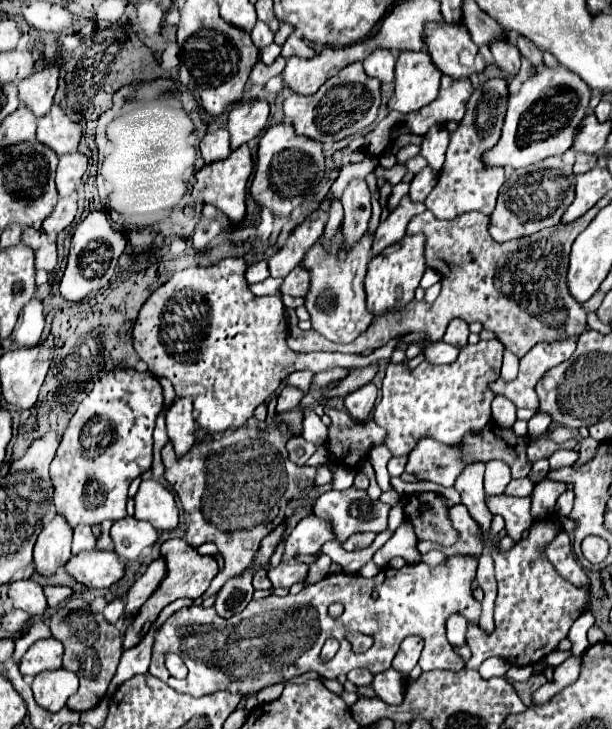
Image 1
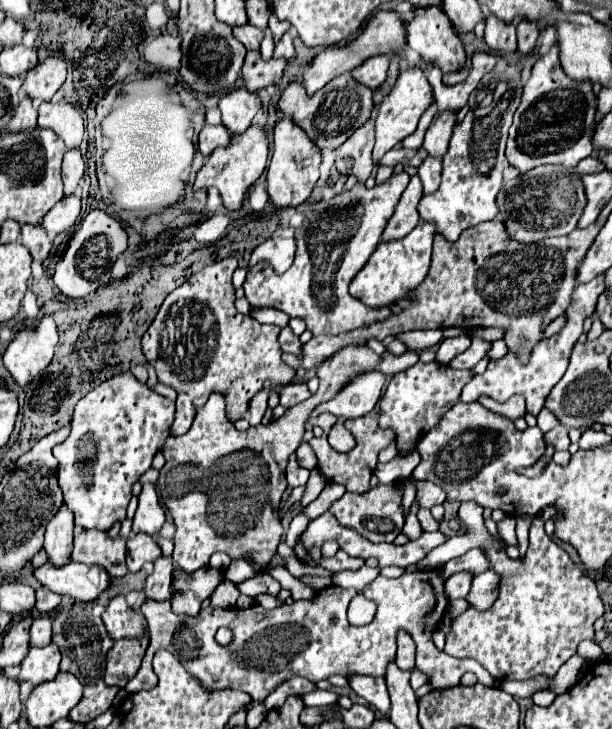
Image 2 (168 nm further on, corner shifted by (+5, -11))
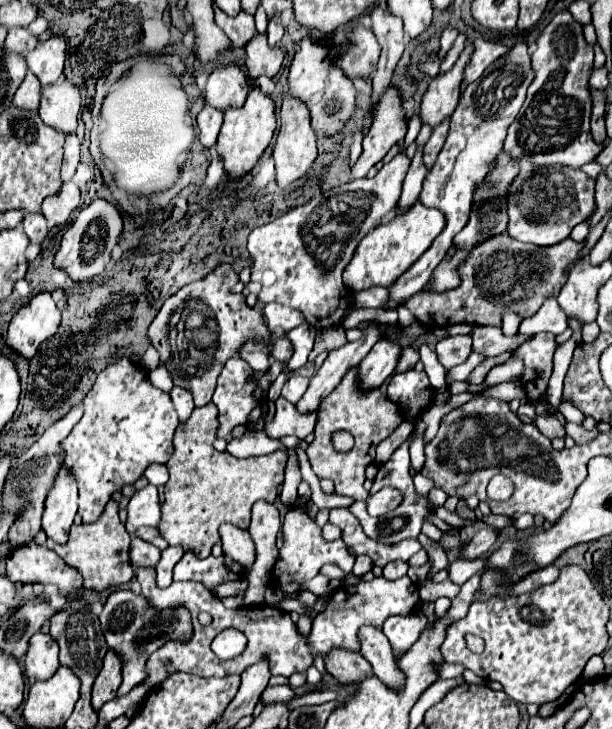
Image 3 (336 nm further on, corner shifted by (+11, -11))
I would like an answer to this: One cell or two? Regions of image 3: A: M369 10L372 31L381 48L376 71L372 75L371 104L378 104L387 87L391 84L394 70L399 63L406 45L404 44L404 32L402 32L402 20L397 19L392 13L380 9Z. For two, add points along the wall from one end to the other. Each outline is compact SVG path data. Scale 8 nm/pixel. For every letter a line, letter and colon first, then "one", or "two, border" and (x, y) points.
A: one

